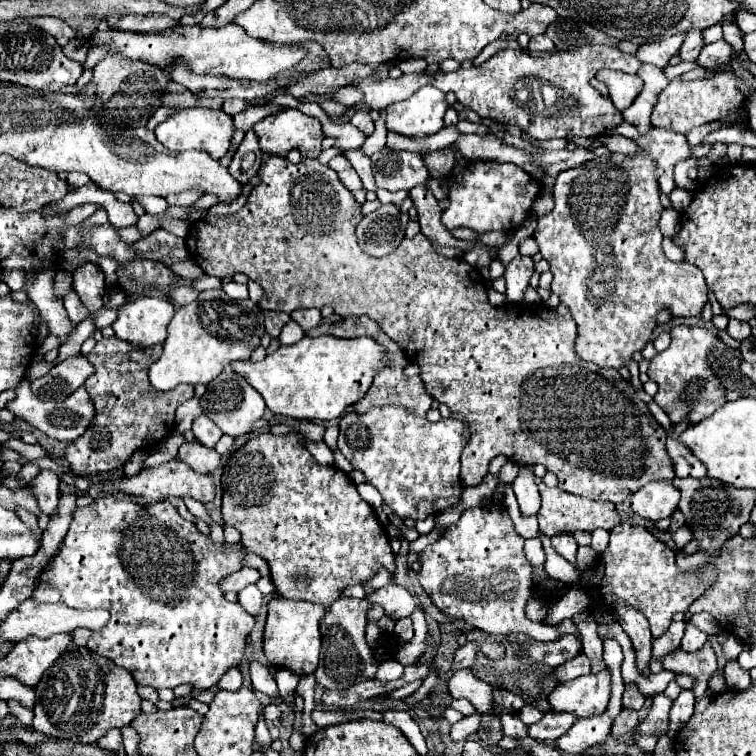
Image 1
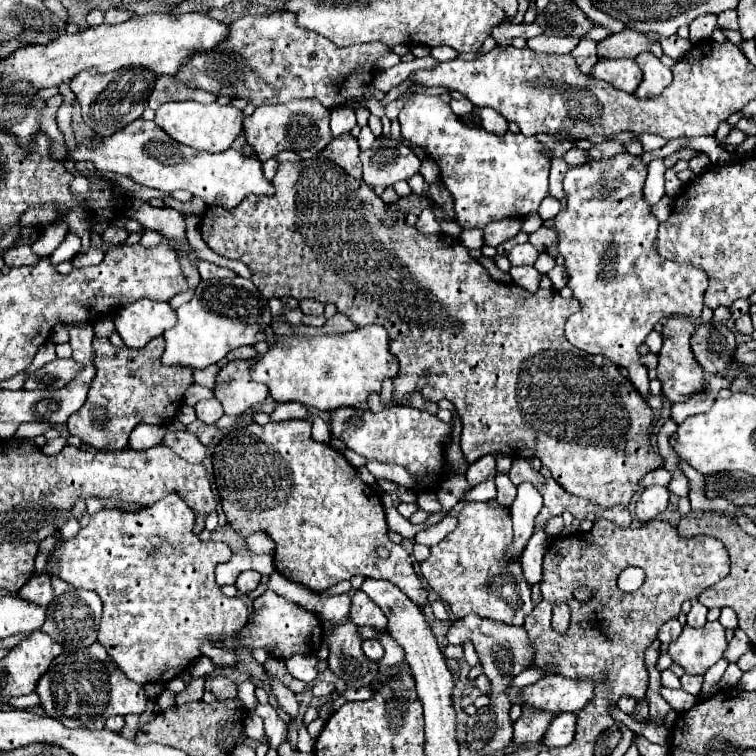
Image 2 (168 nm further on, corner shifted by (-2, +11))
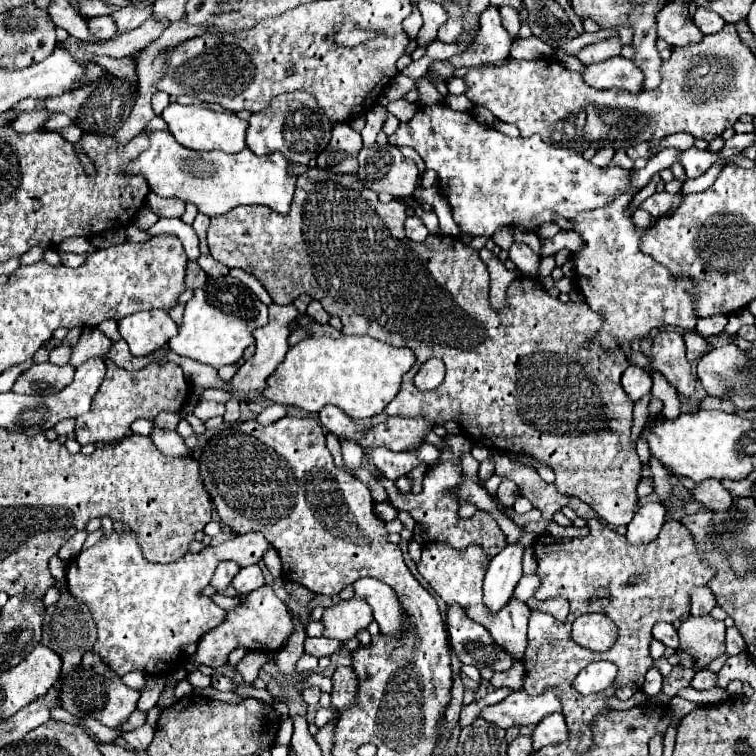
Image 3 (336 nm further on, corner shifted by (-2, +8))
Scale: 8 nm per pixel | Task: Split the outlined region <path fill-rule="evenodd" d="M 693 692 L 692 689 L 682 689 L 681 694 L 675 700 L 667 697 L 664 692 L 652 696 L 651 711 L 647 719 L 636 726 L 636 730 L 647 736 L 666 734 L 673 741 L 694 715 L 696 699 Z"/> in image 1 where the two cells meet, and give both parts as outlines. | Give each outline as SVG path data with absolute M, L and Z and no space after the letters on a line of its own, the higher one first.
M682 689L681 694L673 700L668 721L667 737L672 741L676 739L678 732L689 723L689 719L694 715L696 699L692 689Z
M658 693L652 696L653 705L650 707L647 719L636 730L645 735L660 736L667 734L669 713L674 699L667 697L666 693Z

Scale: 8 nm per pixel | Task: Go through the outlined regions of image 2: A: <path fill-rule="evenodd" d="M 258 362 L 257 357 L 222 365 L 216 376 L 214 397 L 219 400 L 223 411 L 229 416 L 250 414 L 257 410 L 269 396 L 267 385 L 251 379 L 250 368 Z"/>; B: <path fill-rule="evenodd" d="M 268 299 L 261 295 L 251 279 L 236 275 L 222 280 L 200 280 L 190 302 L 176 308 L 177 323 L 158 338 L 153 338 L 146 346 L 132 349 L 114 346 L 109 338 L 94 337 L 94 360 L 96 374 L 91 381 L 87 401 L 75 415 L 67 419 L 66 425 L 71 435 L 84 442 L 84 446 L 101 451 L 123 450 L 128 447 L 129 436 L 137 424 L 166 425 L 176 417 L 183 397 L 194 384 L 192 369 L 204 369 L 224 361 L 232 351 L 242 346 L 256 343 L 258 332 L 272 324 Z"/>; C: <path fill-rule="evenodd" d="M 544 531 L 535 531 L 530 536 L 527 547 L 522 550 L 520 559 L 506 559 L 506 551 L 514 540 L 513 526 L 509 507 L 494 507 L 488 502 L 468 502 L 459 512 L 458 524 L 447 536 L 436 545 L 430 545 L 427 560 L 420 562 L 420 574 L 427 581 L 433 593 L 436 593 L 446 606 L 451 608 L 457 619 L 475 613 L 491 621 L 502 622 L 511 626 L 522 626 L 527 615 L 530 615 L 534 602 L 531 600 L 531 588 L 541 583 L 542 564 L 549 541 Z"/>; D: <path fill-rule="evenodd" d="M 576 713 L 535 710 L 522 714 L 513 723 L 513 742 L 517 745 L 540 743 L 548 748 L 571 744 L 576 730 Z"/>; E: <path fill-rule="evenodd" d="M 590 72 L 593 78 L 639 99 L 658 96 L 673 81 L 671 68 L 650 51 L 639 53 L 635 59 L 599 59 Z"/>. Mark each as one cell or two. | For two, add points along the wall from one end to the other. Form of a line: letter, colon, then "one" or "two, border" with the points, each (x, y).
A: one
B: two, border (163, 335), (165, 344), (161, 361), (165, 364), (188, 366), (191, 369)
C: two, border (520, 559), (523, 578), (531, 586)
D: two, border (556, 713), (546, 728), (541, 743)
E: two, border (634, 59), (642, 76), (634, 93)

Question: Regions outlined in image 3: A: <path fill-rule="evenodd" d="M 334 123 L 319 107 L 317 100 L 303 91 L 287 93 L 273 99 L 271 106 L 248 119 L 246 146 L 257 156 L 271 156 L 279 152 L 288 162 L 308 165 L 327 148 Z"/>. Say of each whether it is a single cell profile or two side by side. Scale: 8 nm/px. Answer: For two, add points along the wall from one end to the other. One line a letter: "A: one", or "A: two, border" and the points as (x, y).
A: one

